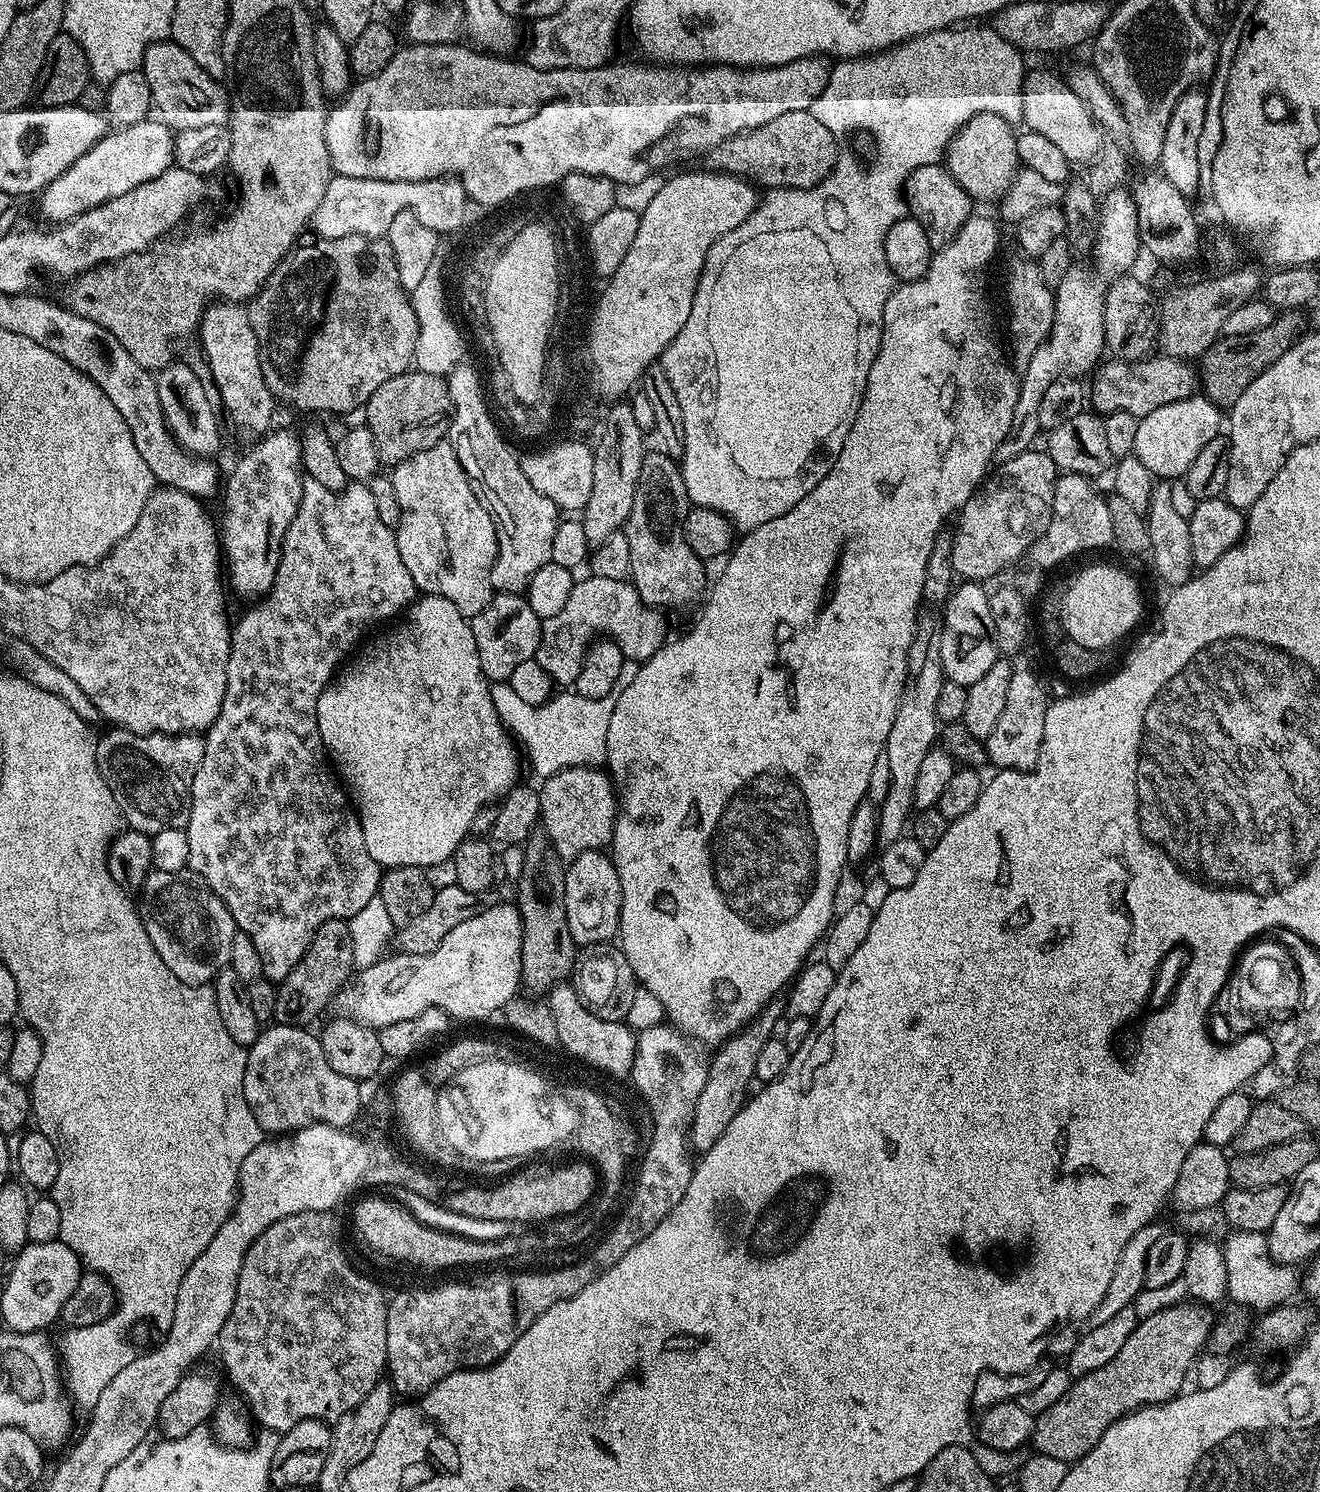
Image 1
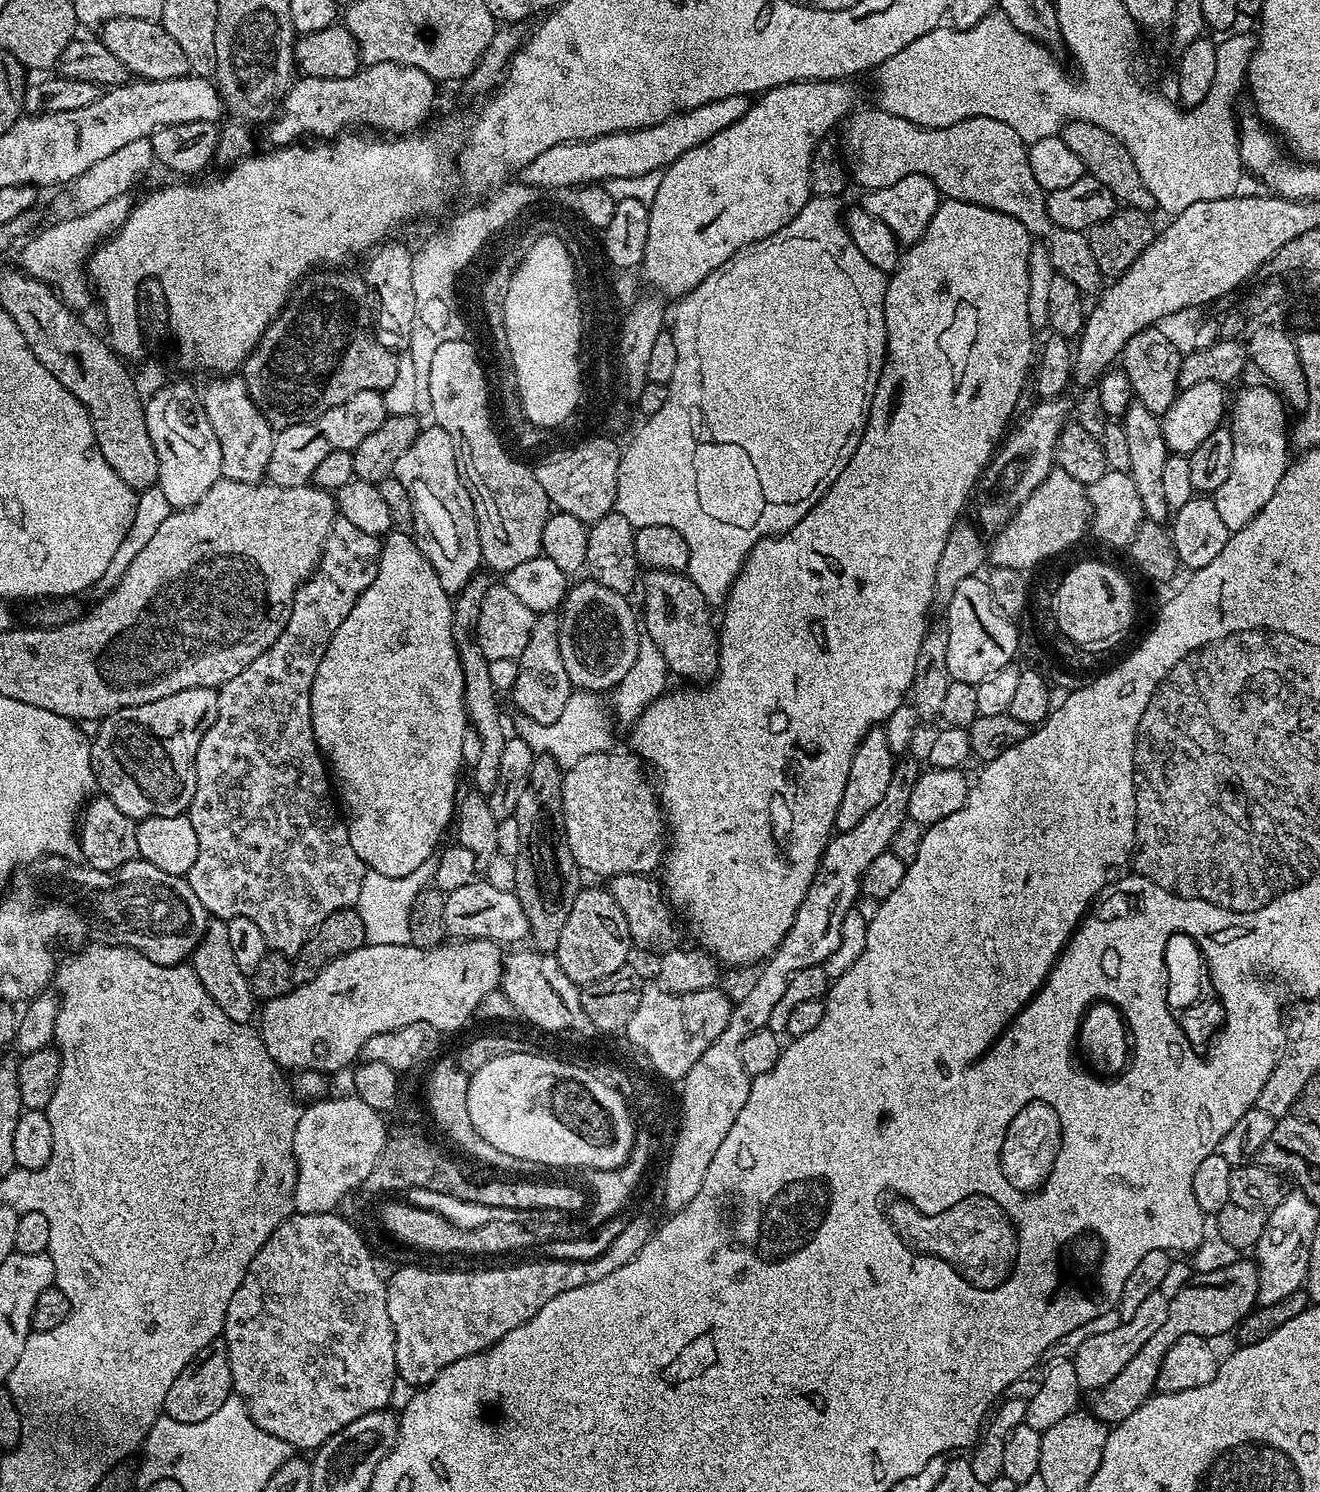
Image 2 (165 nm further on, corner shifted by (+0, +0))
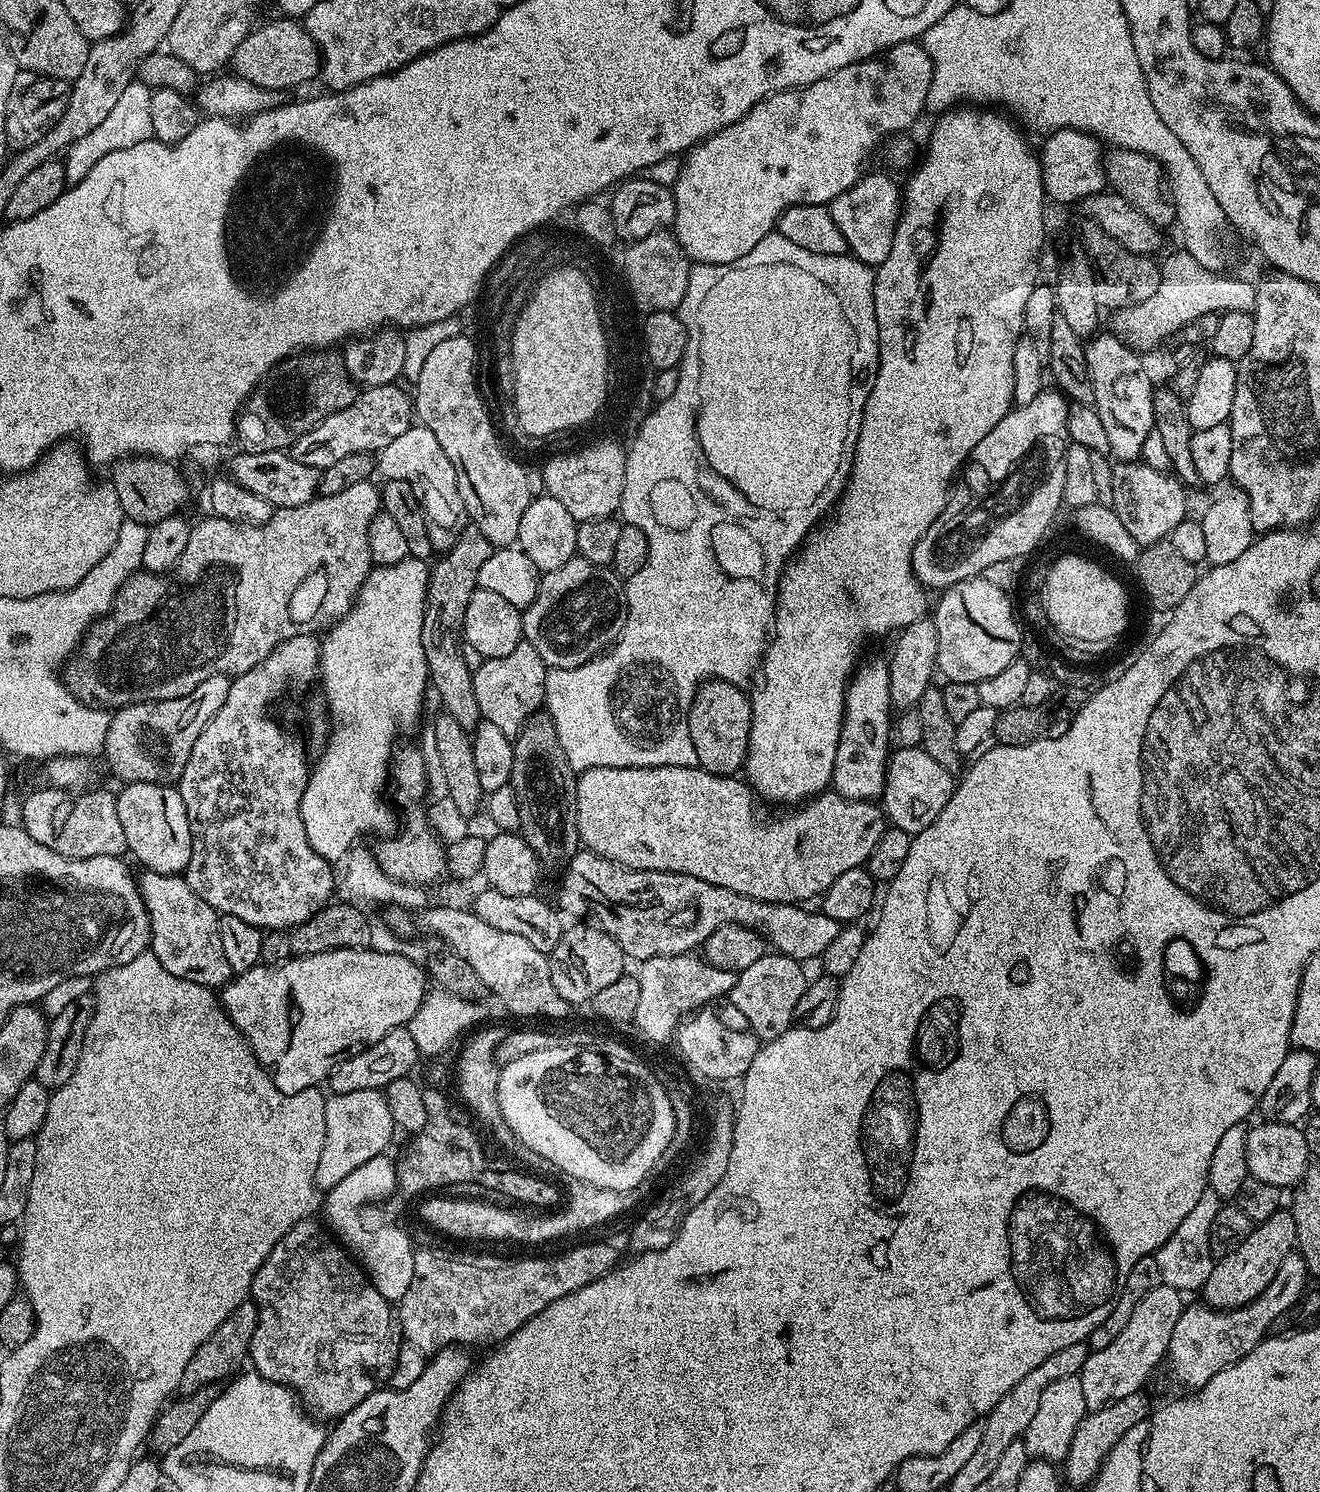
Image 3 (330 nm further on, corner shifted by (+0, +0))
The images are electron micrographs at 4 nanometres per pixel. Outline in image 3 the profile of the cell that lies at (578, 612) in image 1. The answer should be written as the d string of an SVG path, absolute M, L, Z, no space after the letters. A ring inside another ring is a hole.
M522 640L518 646L514 648L513 653L506 654L503 658L494 658L494 659L483 659L481 666L473 672L472 681L474 682L474 698L477 699L478 708L480 710L481 719L488 722L493 722L494 726L497 726L498 730L501 730L502 733L506 734L509 739L515 739L517 733L524 727L524 725L530 720L537 712L535 712L539 707L540 709L545 705L545 678L547 676L547 664L541 655L538 654L538 650L534 649L534 646L528 640Z

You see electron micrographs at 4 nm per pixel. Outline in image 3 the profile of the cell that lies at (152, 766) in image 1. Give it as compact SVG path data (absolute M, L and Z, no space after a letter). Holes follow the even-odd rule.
M211 676L206 678L190 694L170 698L169 700L147 700L144 704L131 704L125 708L117 708L111 713L112 721L106 730L103 759L108 759L114 775L120 782L148 782L150 784L167 784L179 781L182 770L190 758L190 750L194 750L194 742L198 742L198 734L222 710L222 702L226 702L226 694L230 694L232 680L227 676Z

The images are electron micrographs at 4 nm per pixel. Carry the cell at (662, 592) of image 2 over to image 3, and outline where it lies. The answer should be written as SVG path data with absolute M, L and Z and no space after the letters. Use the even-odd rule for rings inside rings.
M705 680L690 706L688 725L690 742L694 742L696 763L710 774L736 776L748 757L752 702L749 693L739 684L725 680Z

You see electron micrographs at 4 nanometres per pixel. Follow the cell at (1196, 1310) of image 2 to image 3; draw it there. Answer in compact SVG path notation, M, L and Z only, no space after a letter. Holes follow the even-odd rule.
M1281 1210L1270 1218L1259 1221L1242 1243L1225 1251L1221 1255L1224 1257L1221 1260L1219 1257L1213 1263L1210 1278L1206 1278L1202 1289L1203 1303L1207 1307L1223 1310L1225 1308L1241 1308L1254 1302L1254 1298L1258 1298L1258 1294L1262 1294L1262 1290L1266 1290L1266 1286L1270 1286L1274 1274L1278 1274L1278 1266L1282 1266L1284 1259L1296 1247L1296 1227L1291 1211Z

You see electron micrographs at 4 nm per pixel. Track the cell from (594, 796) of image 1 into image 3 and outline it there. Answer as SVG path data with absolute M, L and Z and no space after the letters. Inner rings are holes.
M598 766L591 768L585 772L579 773L576 777L576 825L578 826L578 834L580 835L581 845L587 851L600 855L602 858L610 859L616 864L620 864L624 868L632 868L634 871L646 872L681 872L682 874L690 874L694 878L702 878L702 882L710 882L714 886L722 886L726 890L734 890L734 894L746 894L746 898L754 898L762 902L770 902L771 904L798 904L803 905L804 900L812 900L823 897L824 891L831 886L834 878L838 878L841 874L846 874L846 870L854 870L861 866L867 865L870 858L870 850L874 850L874 846L878 846L878 838L882 838L886 827L886 817L883 807L879 803L871 800L847 800L842 798L837 792L825 790L818 796L811 797L807 802L801 803L799 806L793 807L785 816L763 816L762 813L756 812L757 797L754 795L751 787L743 779L736 776L719 776L718 774L710 774L704 768L699 766L694 768L683 768L682 766L670 766L669 768L615 768L614 766Z

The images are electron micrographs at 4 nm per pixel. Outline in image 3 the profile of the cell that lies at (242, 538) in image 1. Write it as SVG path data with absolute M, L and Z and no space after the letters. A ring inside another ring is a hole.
M399 383L387 384L381 388L366 388L357 395L346 410L338 410L338 414L330 414L314 430L306 430L302 438L292 443L290 455L306 466L314 466L321 470L334 466L334 462L346 458L346 454L366 452L378 454L394 438L406 434L406 430L414 423L414 400L400 389Z

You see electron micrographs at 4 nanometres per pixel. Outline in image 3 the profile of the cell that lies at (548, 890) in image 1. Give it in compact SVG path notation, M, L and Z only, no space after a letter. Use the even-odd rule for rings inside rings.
M532 718L517 733L514 750L514 770L510 781L518 798L519 834L529 844L545 869L563 870L581 847L576 825L576 777L558 742L558 730L551 718Z

